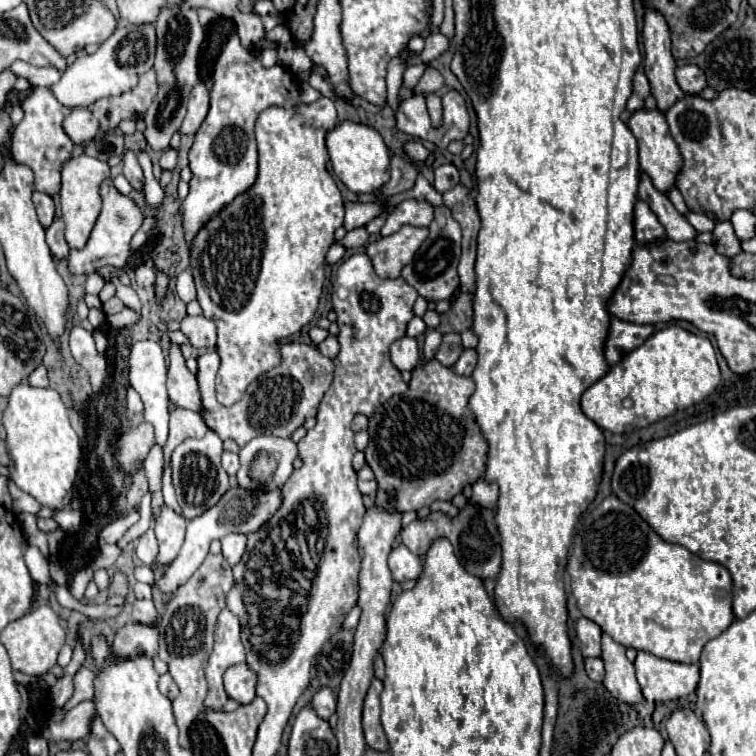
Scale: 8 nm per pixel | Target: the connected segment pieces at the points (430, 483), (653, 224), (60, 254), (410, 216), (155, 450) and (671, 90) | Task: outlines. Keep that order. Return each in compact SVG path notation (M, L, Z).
M430 360L426 366L418 366L416 370L412 370L412 380L408 384L408 390L404 394L396 394L392 396L382 408L378 408L374 412L374 416L370 418L370 426L368 426L368 432L370 432L370 442L368 442L368 448L364 450L366 452L366 462L368 466L374 470L376 474L376 480L378 480L378 496L376 496L376 504L386 504L386 492L396 492L396 508L400 512L408 512L408 510L420 510L422 506L430 506L432 502L436 500L452 500L454 494L462 492L462 488L466 484L474 484L484 472L486 472L486 460L488 460L488 440L484 438L480 426L476 424L476 418L472 414L472 410L468 408L468 400L474 392L474 380L468 378L468 376L458 376L452 368L448 366L442 366L438 360Z
M636 200L634 206L634 238L636 242L652 242L658 238L664 238L666 230L660 224L658 216L650 210L650 206L644 200Z
M56 218L54 224L46 230L46 242L58 260L64 260L70 254L70 246L64 238L64 220L62 218Z
M404 200L400 202L386 218L386 224L382 226L380 234L382 236L390 236L394 232L398 232L404 224L412 224L412 226L428 226L432 222L432 212L434 208L428 202L420 202L420 200Z
M154 444L144 460L144 470L146 470L146 476L148 476L148 482L150 482L150 490L154 492L154 500L152 500L152 514L156 516L160 504L162 504L162 492L160 492L160 476L162 476L162 464L164 464L164 458L162 458L162 448L158 444Z
M646 8L642 42L644 42L644 72L650 80L652 94L656 96L658 108L664 112L676 100L684 98L684 92L680 90L674 78L676 62L670 52L672 40L670 40L668 22L654 8Z

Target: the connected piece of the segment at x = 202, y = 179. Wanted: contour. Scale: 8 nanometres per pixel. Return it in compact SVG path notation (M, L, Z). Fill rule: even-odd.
M230 36L216 62L210 112L198 128L190 150L190 168L194 176L190 180L190 194L180 208L188 244L192 242L192 236L196 236L196 228L200 228L212 212L218 212L224 204L228 204L228 200L234 200L234 196L246 192L254 184L258 172L254 140L256 116L266 106L282 106L282 102L286 102L286 108L300 104L298 84L292 74L288 74L282 66L262 68L260 52L246 52L238 36Z

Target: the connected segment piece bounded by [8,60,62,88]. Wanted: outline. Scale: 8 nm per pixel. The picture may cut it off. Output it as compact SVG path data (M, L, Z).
M16 60L8 70L14 72L16 76L26 78L32 86L48 86L48 88L58 84L58 80L62 76L62 72L56 70L56 68L36 68L36 66L24 64L20 60Z

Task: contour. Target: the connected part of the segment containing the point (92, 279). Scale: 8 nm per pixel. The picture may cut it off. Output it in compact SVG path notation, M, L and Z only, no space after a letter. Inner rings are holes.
M92 272L86 280L86 294L98 294L104 284L106 284L106 280L98 272Z

